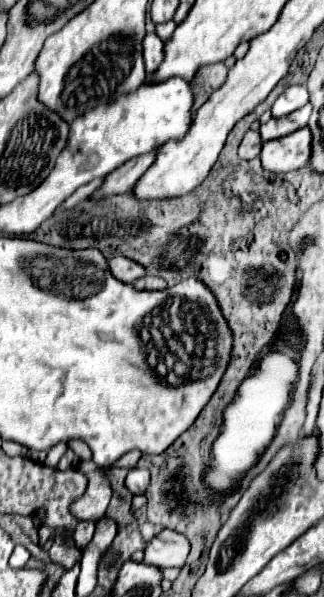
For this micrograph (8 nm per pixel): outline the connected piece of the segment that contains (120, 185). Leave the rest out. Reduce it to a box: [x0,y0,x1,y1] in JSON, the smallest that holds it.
[92,152,156,198]

